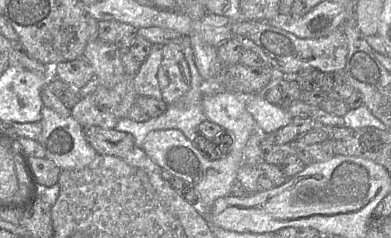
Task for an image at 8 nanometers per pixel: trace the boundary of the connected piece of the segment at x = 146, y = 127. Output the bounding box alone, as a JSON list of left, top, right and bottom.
[115,45,225,148]

